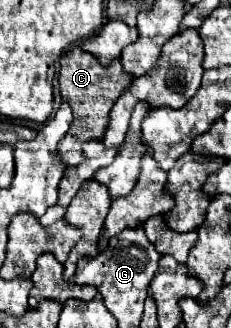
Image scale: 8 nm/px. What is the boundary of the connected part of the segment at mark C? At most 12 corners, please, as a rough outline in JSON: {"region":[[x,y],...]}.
{"region":[[81,47],[61,57],[71,101],[65,139],[103,137],[109,111],[131,83],[121,59],[103,67]]}

